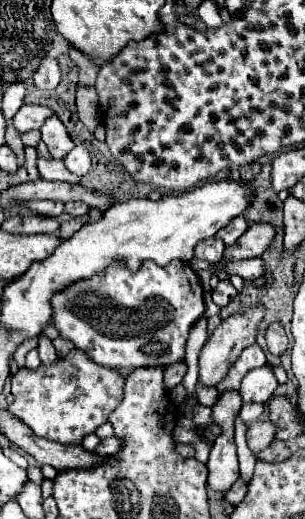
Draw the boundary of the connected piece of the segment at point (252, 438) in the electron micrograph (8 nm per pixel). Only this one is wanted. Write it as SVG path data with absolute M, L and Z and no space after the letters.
M265 420L265 422L249 424L249 428L247 428L247 444L253 450L253 454L257 454L263 448L267 448L273 440L275 440L275 426L273 426L273 422Z

